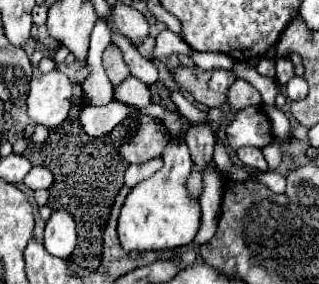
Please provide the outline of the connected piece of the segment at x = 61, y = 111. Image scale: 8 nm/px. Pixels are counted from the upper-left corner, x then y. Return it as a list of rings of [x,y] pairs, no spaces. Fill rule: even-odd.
[[[34,65],[26,105],[34,123],[44,127],[60,127],[72,105],[72,81],[58,69],[42,73]]]

